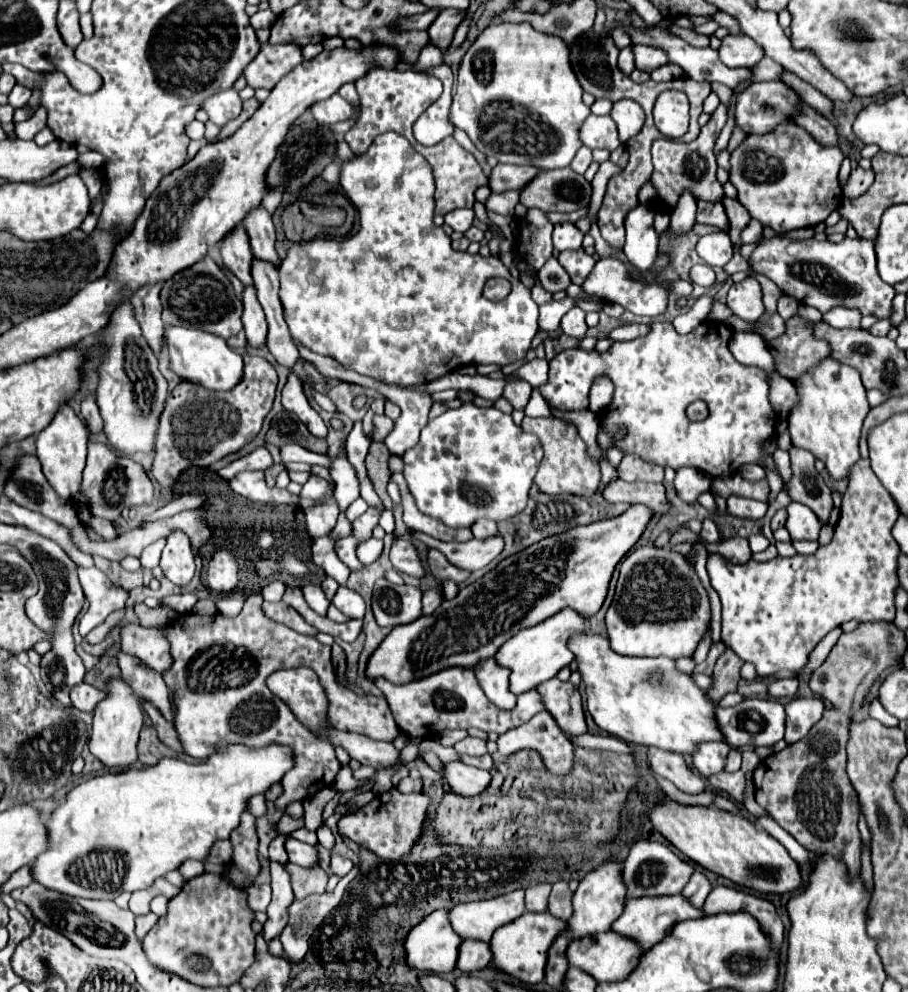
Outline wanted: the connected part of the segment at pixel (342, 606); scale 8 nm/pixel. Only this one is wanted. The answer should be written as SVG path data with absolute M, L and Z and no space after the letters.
M339 587L337 593L333 595L331 603L341 611L347 613L351 619L363 619L365 615L365 601L359 593L347 589L347 587Z

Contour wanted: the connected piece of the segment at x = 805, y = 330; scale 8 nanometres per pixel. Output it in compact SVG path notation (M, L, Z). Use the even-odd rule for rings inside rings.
M799 317L785 321L785 333L767 341L767 349L773 355L777 371L789 379L799 377L807 367L819 363L831 353L831 345L825 339L813 335L813 325L803 323Z

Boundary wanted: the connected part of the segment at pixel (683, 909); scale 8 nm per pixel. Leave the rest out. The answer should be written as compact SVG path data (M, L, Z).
M671 895L671 897L639 897L639 899L627 899L623 915L613 923L611 929L617 931L617 933L621 933L621 935L627 935L627 937L639 941L643 945L643 949L649 951L653 945L657 945L659 941L663 941L679 921L699 919L699 917L705 917L703 909L693 907L683 895Z

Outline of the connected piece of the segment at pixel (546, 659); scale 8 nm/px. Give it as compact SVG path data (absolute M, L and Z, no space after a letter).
M561 609L559 613L555 613L553 617L545 619L539 625L527 627L523 631L519 631L515 637L511 637L497 653L497 661L507 667L511 671L509 675L509 683L511 683L511 691L515 695L521 695L529 689L535 689L535 685L553 679L563 667L569 667L575 659L575 655L569 651L567 643L571 637L585 633L587 631L587 619L573 609Z

